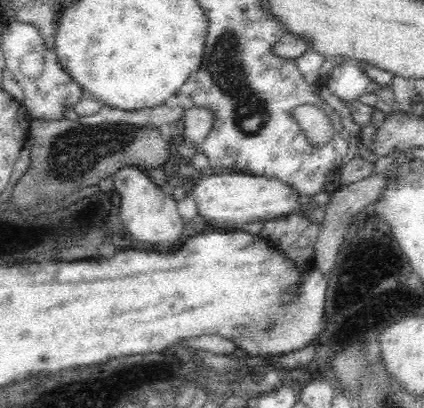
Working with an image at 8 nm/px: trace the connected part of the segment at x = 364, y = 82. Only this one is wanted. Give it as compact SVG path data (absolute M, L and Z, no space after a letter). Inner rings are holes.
M344 60L322 83L346 104L356 102L362 94L377 92L381 87L378 81L371 80L356 62L349 60Z

